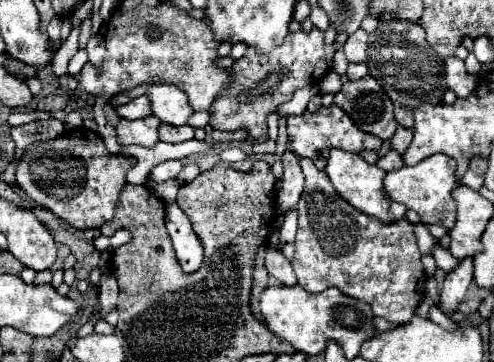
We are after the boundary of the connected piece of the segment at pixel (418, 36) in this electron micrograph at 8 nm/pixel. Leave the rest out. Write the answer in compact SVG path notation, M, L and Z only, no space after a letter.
M406 20L380 22L378 28L370 34L366 64L370 76L378 78L378 82L390 96L394 104L394 116L400 126L414 126L414 110L420 104L442 102L442 96L446 92L444 60L438 54L434 54L432 46L428 46L420 24Z

